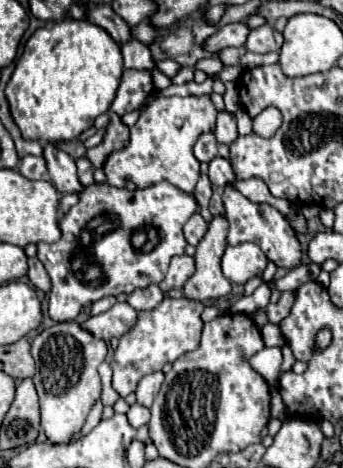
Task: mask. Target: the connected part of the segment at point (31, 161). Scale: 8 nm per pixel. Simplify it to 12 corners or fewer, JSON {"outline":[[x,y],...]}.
{"outline":[[43,157],[21,159],[19,173],[27,179],[43,179],[47,163]]}

